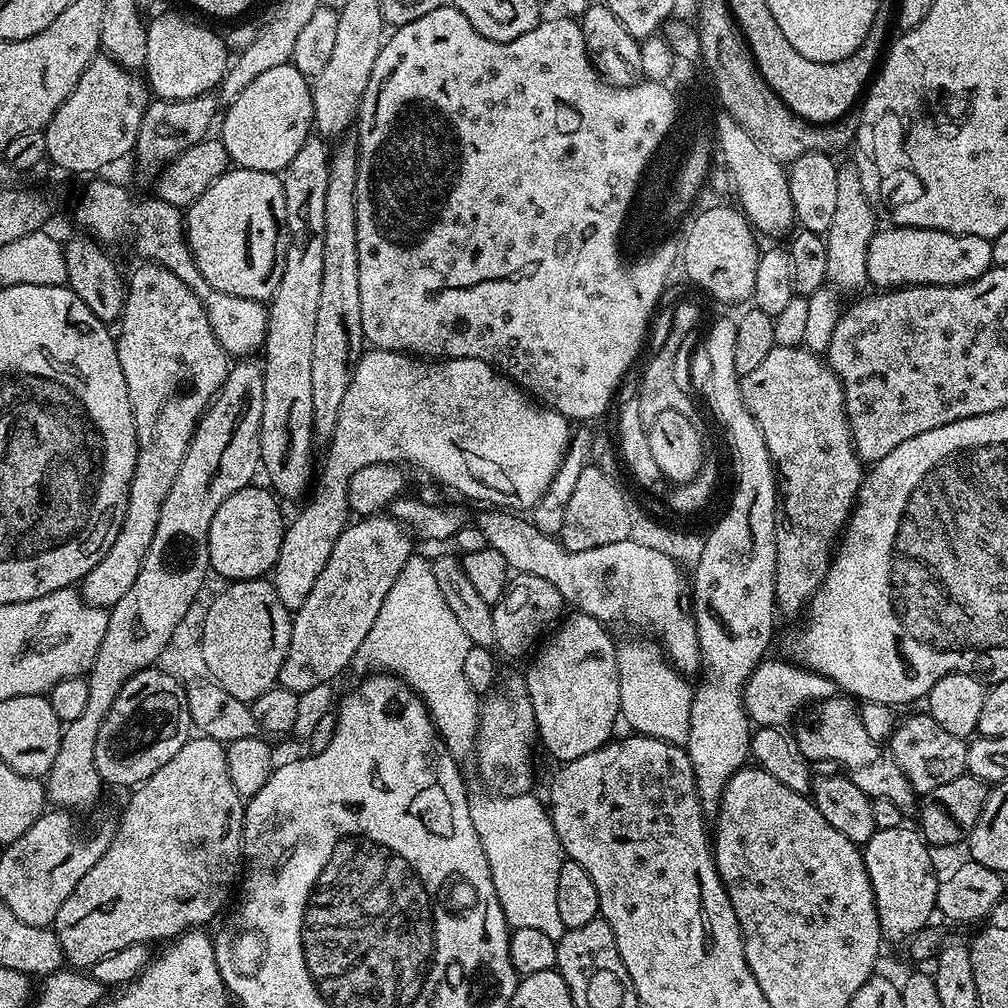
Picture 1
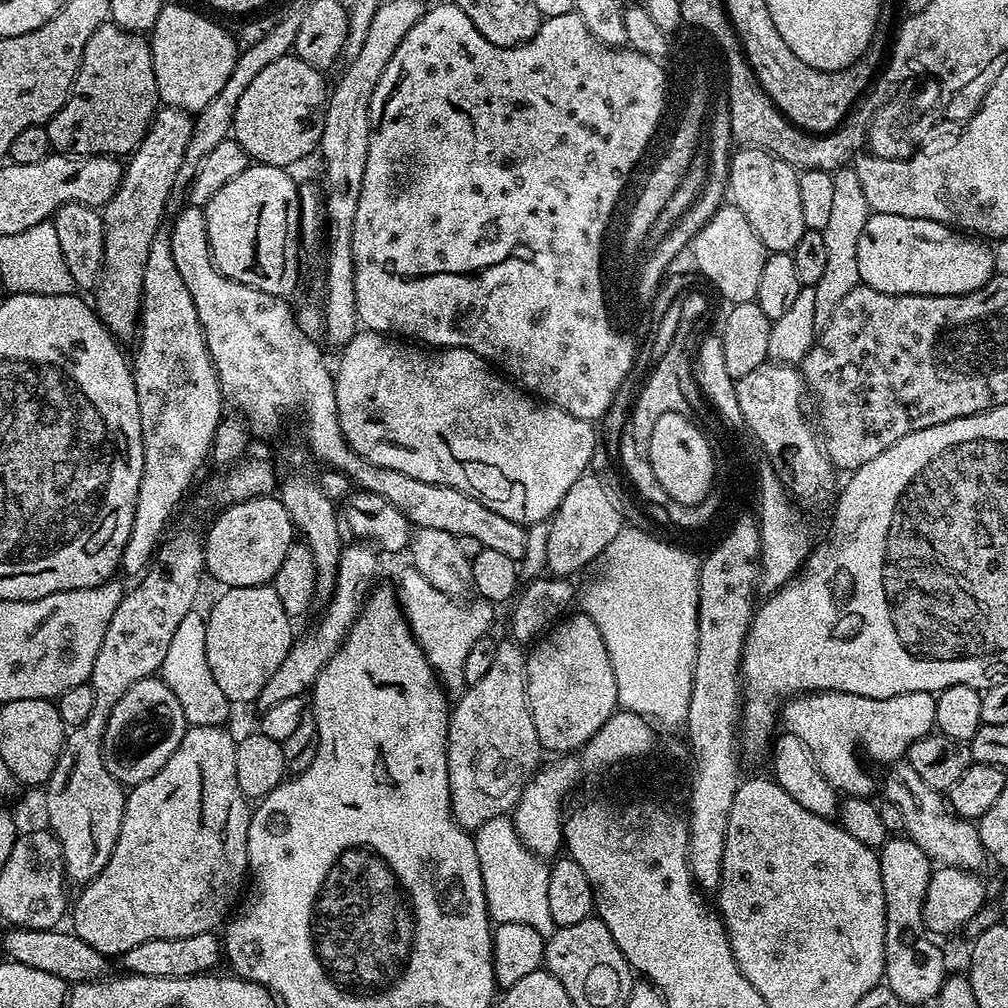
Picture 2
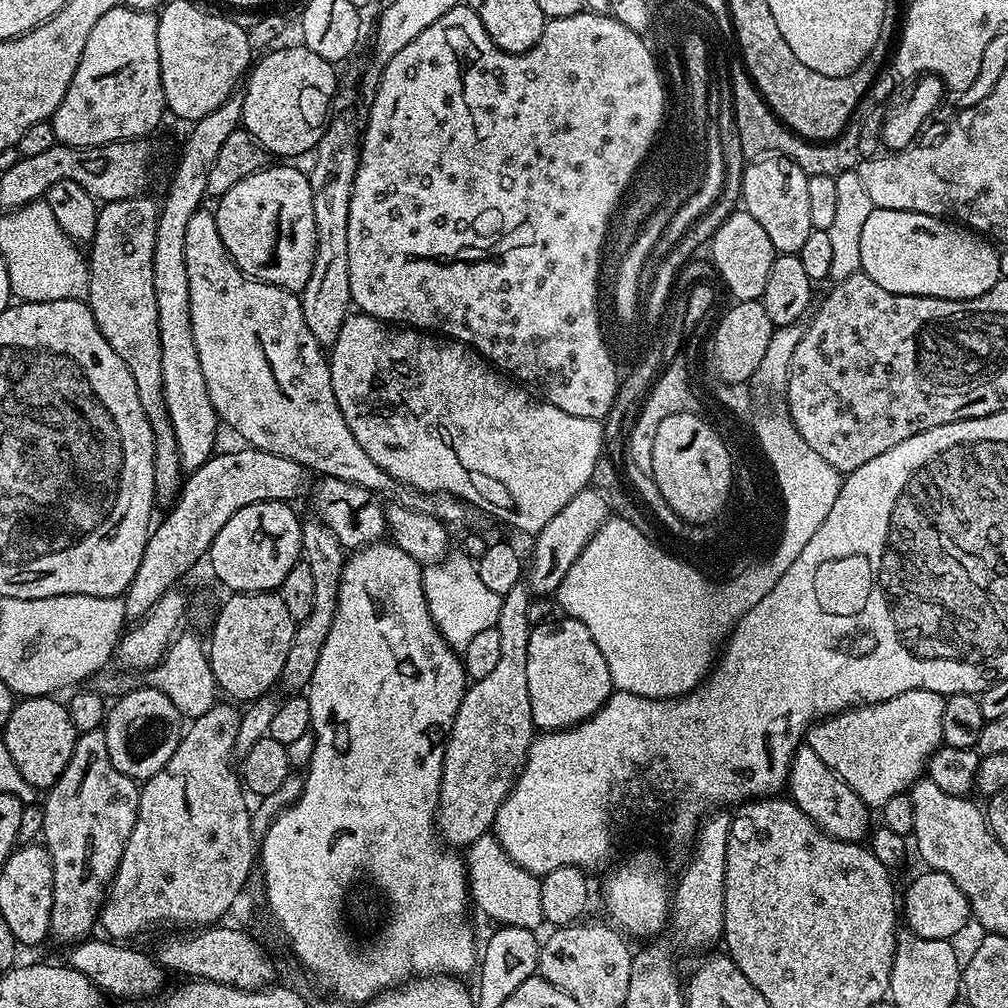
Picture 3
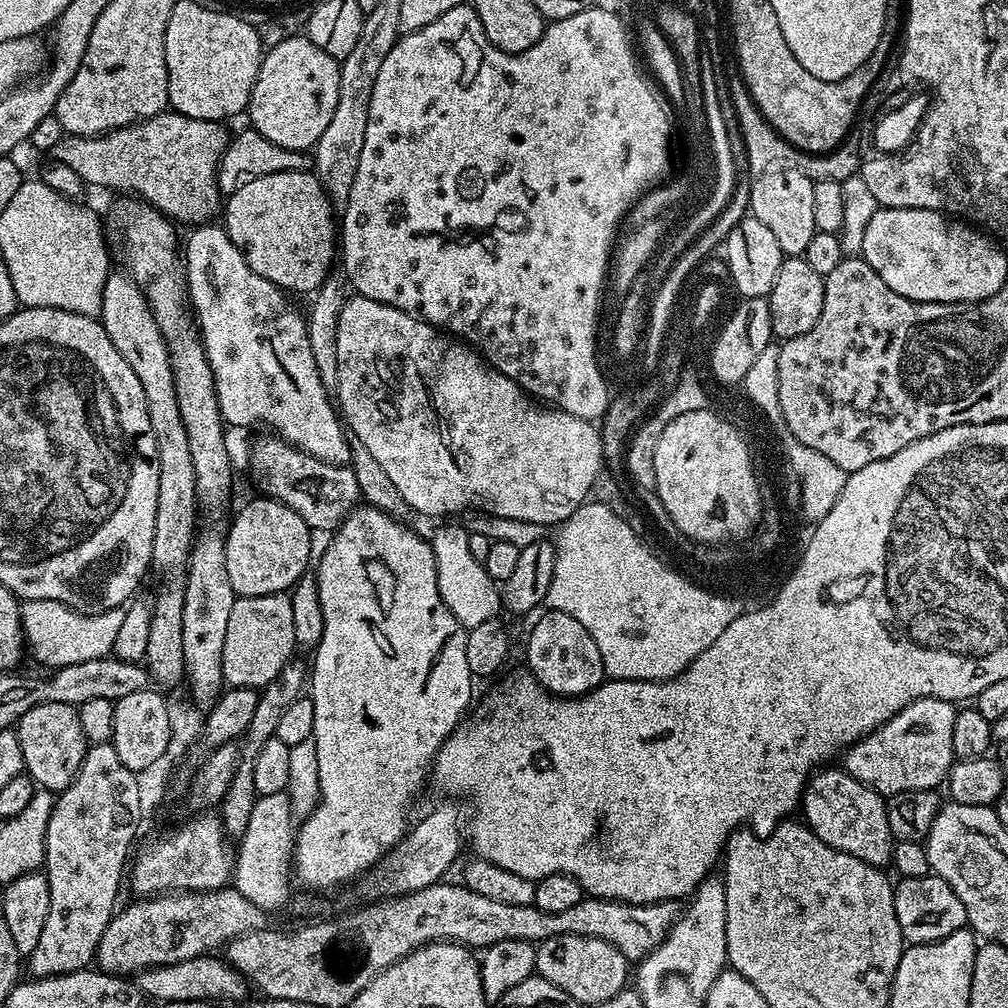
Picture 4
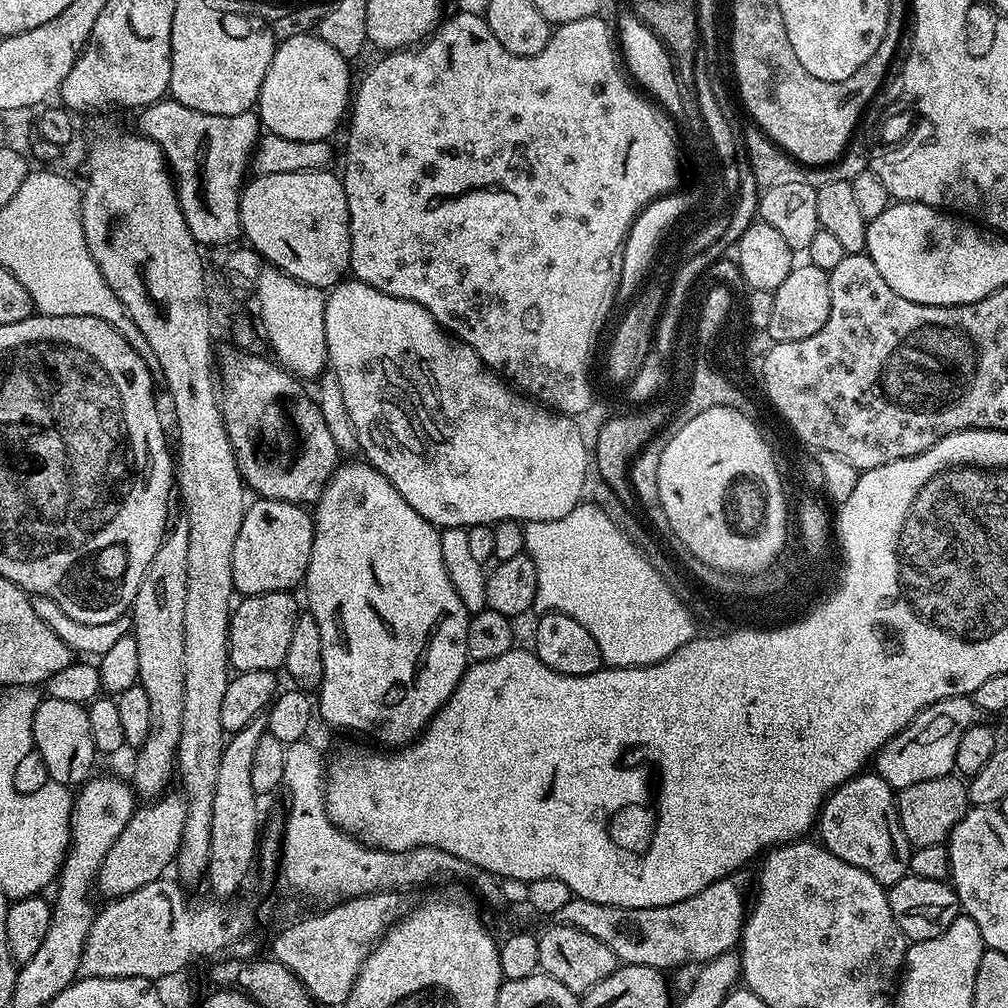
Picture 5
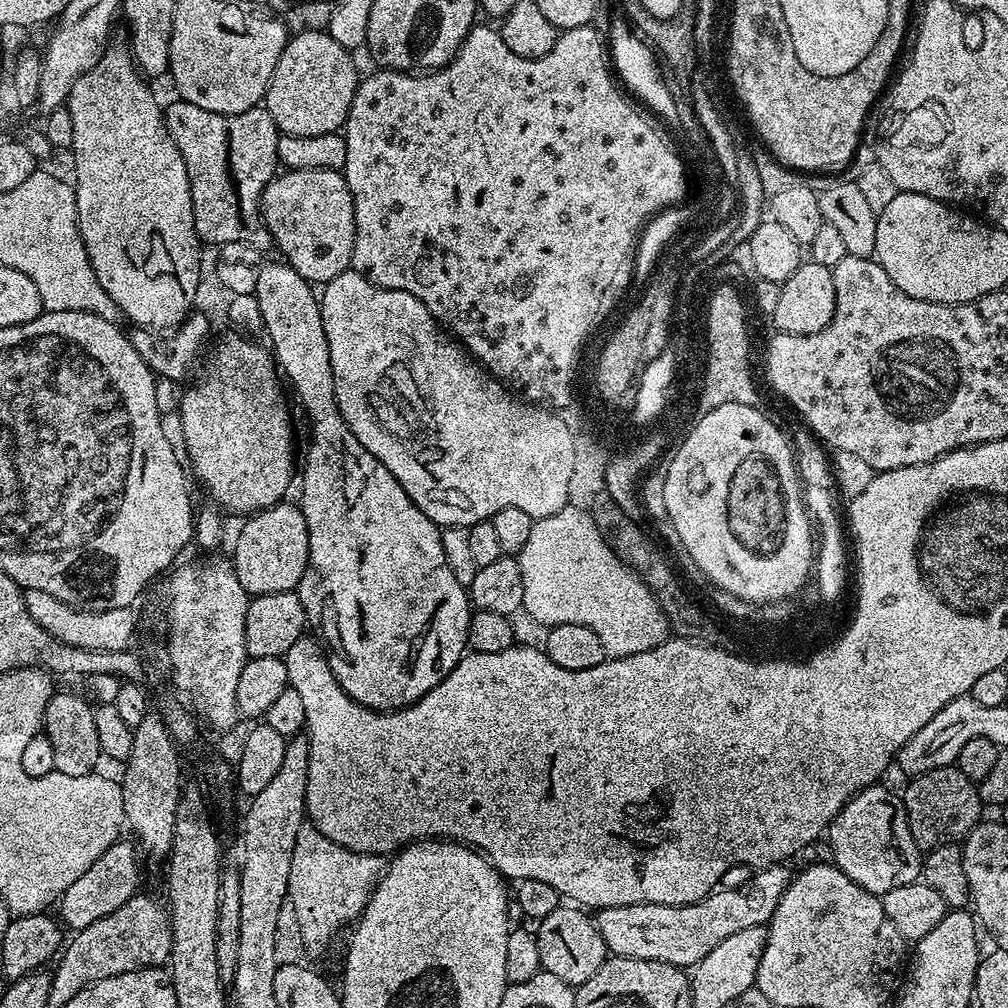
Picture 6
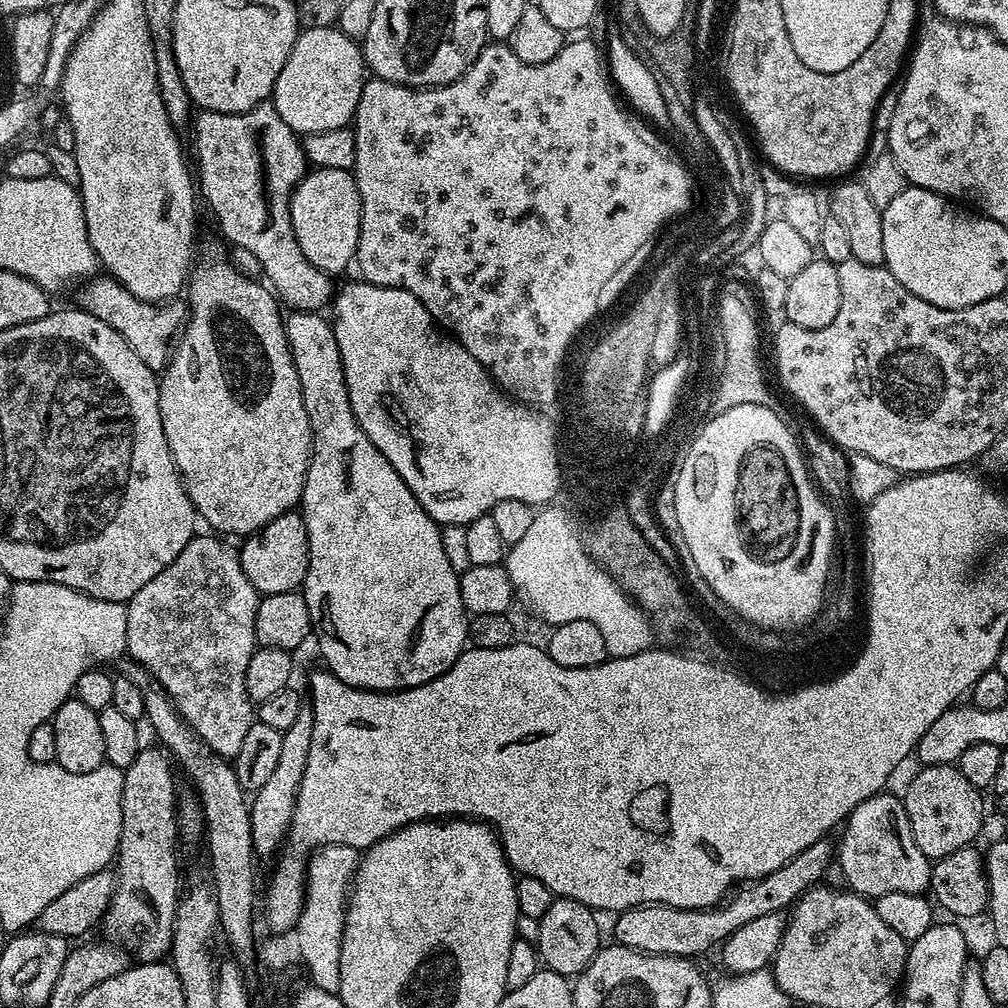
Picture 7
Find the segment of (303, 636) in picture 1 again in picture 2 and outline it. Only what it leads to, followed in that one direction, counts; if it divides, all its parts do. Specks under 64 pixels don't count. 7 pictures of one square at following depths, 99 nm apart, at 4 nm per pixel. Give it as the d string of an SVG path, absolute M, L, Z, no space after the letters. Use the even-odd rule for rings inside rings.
M352 542L345 547L340 555L340 565L336 575L336 589L326 602L328 608L324 612L324 617L316 624L313 632L308 632L304 637L297 639L292 648L286 654L282 666L274 670L274 675L266 686L262 686L262 694L254 701L254 708L257 713L270 710L270 706L275 706L278 702L283 702L286 698L304 696L316 683L318 674L330 662L330 658L340 649L340 643L348 636L352 629L352 624L356 616L360 613L361 607L366 599L366 587L364 584L373 583L372 575L376 572L376 556L371 552L373 549L364 542Z

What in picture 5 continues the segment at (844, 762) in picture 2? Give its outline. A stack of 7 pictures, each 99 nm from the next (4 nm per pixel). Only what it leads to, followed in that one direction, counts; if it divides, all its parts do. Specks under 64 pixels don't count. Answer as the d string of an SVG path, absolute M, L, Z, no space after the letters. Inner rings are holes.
M951 696L934 702L920 711L897 736L882 745L874 757L875 775L882 777L893 790L914 786L914 782L926 782L926 778L949 775L956 766L954 754L958 754L958 741L977 720L978 709L969 697Z

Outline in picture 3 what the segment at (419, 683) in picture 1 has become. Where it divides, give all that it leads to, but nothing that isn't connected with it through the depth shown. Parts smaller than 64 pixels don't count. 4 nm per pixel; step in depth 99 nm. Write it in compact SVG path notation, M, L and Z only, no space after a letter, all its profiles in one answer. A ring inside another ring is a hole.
M463 550L453 551L439 564L427 565L423 573L428 609L445 642L452 648L463 650L481 630L495 628L498 610L502 610L502 597L482 583L482 578L478 578L476 561Z

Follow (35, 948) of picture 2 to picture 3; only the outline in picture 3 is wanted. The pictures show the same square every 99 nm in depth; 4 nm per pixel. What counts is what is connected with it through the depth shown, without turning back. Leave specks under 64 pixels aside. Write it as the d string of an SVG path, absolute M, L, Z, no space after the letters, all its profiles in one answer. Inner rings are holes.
M85 938L69 947L67 967L78 970L78 974L86 974L95 988L109 997L126 996L136 1000L139 996L152 996L155 992L163 993L166 973L161 964L156 963L151 955L139 952L136 948L128 948L127 943L117 942L111 938L92 940Z

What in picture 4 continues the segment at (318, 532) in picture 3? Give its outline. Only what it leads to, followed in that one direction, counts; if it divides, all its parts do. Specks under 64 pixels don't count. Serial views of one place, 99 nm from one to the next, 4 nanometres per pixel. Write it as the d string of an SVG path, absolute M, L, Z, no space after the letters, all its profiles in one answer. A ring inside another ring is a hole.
M293 658L280 671L278 678L274 678L274 682L270 682L259 693L260 701L258 706L254 706L254 718L250 718L250 726L245 730L240 744L240 761L236 764L233 777L230 778L230 786L218 805L220 825L224 828L225 837L239 838L243 834L243 830L246 829L250 810L253 810L257 800L257 794L254 790L254 758L258 758L258 750L262 750L262 746L266 746L270 737L276 735L278 721L282 718L283 712L289 708L290 702L305 695L306 681L309 676L309 665L303 664L299 658Z

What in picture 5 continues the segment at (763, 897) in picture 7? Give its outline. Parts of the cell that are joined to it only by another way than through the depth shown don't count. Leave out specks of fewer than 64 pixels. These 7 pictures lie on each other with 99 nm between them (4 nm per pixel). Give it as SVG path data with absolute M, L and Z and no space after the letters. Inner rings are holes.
M725 878L706 886L694 898L686 898L682 902L674 902L670 906L654 906L653 908L623 908L622 906L610 906L609 904L595 904L589 900L573 898L558 910L554 920L557 924L569 924L582 934L590 934L602 942L616 955L617 961L624 964L637 964L638 966L650 966L661 970L676 968L679 964L695 962L707 962L723 952L733 951L739 945L740 936L744 932L746 919L746 904L744 908L744 892L736 878Z

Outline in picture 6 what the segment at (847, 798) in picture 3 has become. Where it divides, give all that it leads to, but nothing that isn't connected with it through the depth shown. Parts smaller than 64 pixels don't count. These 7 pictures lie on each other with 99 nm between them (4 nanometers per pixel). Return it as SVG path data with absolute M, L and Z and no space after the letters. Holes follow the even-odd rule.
M880 782L874 783L851 796L843 810L832 819L826 833L826 840L832 843L833 857L831 856L831 859L836 867L842 870L842 874L846 874L846 878L850 878L858 886L862 886L862 890L872 892L879 897L894 890L894 886L917 883L921 879L920 865L922 863L920 848L910 834L903 799L897 793L895 796L890 789L883 788L882 785L883 783Z

